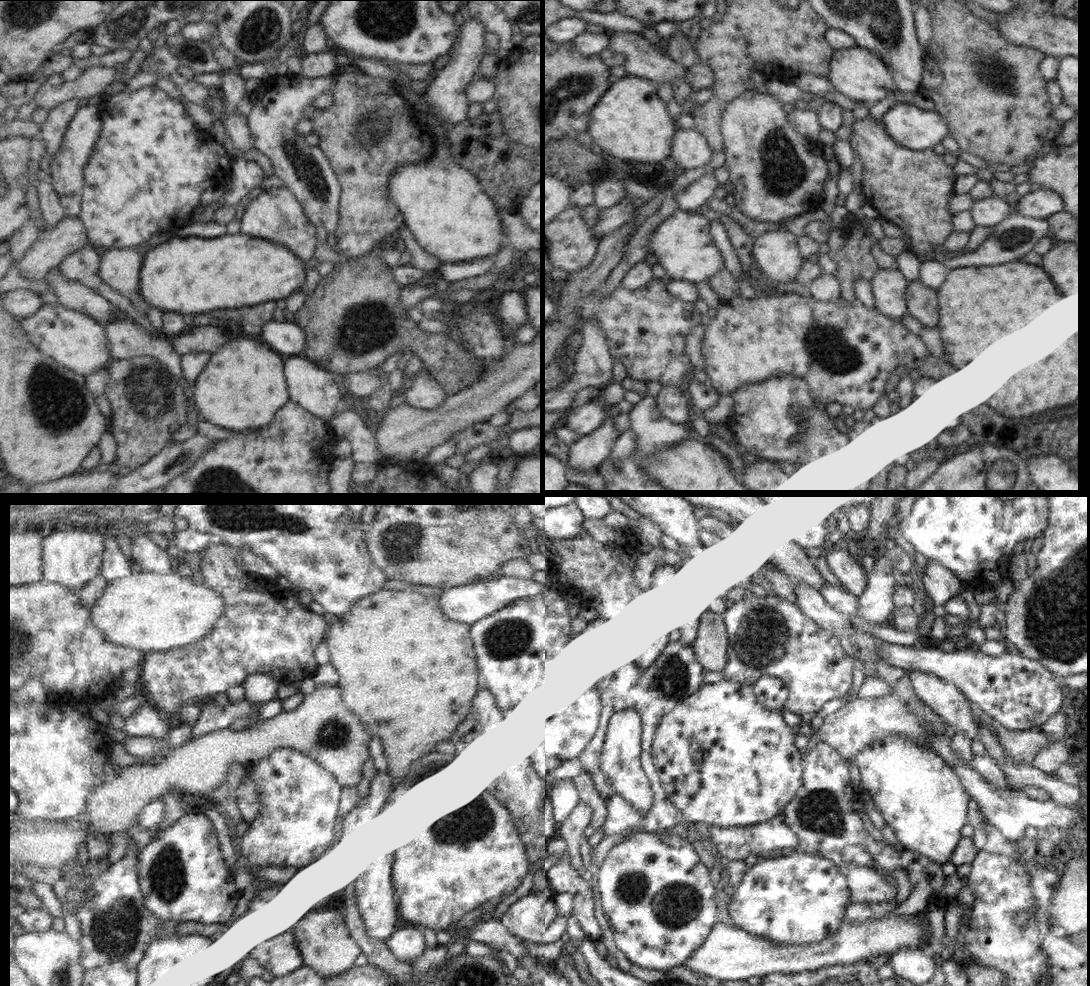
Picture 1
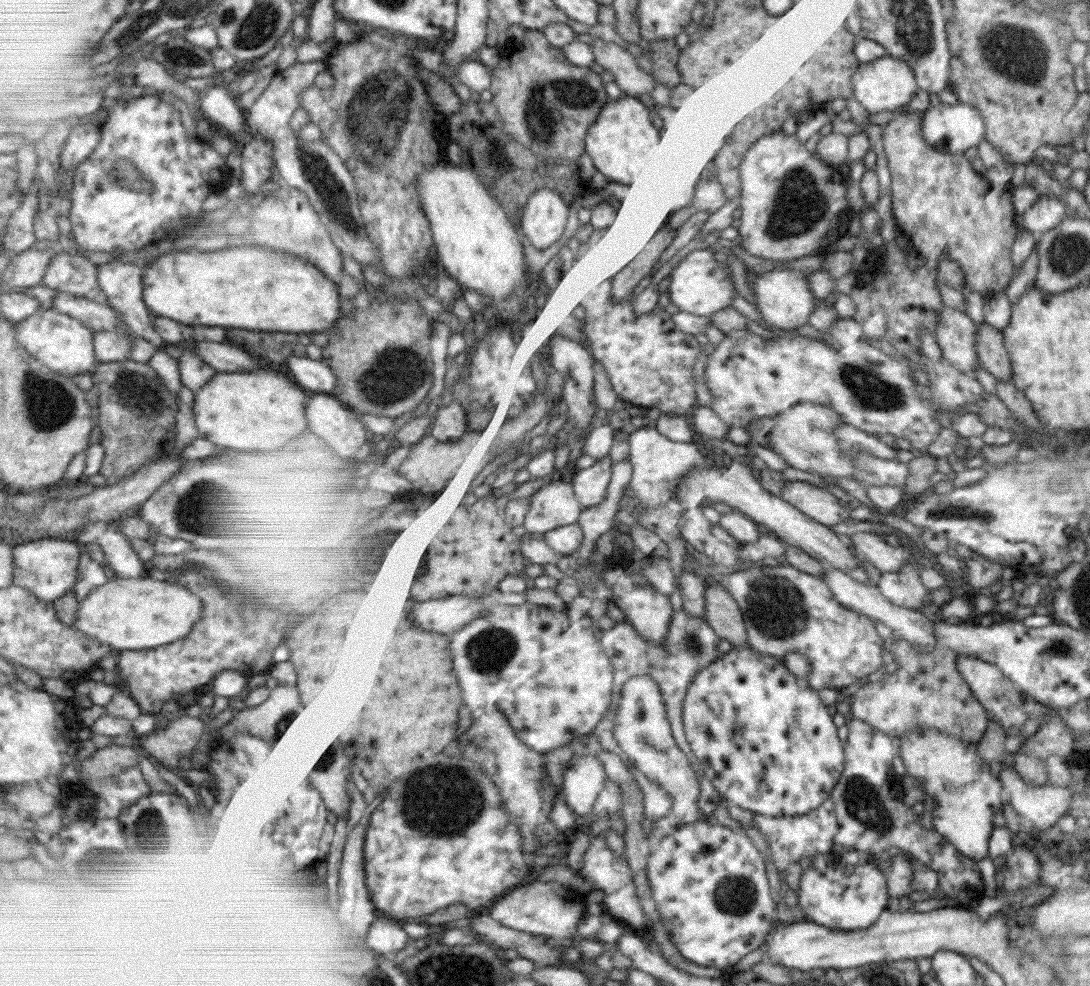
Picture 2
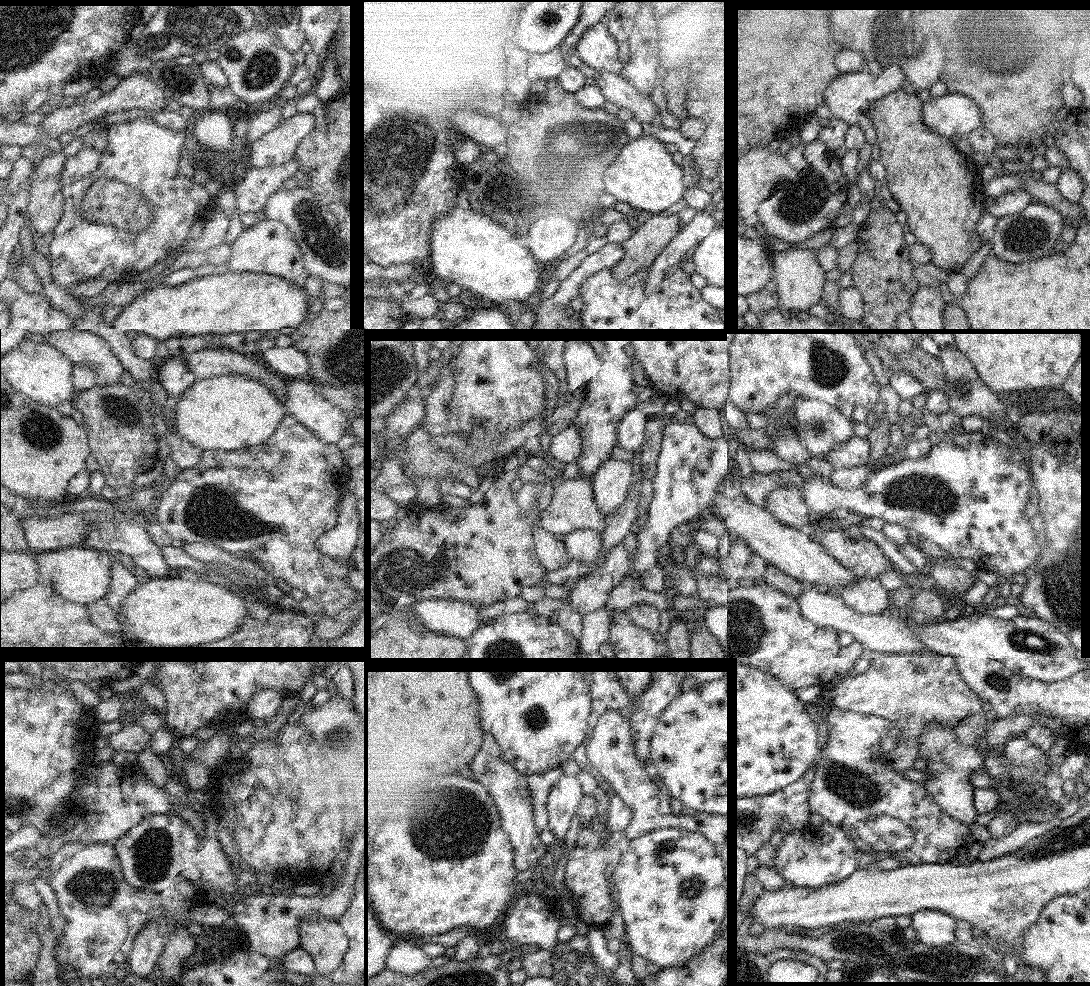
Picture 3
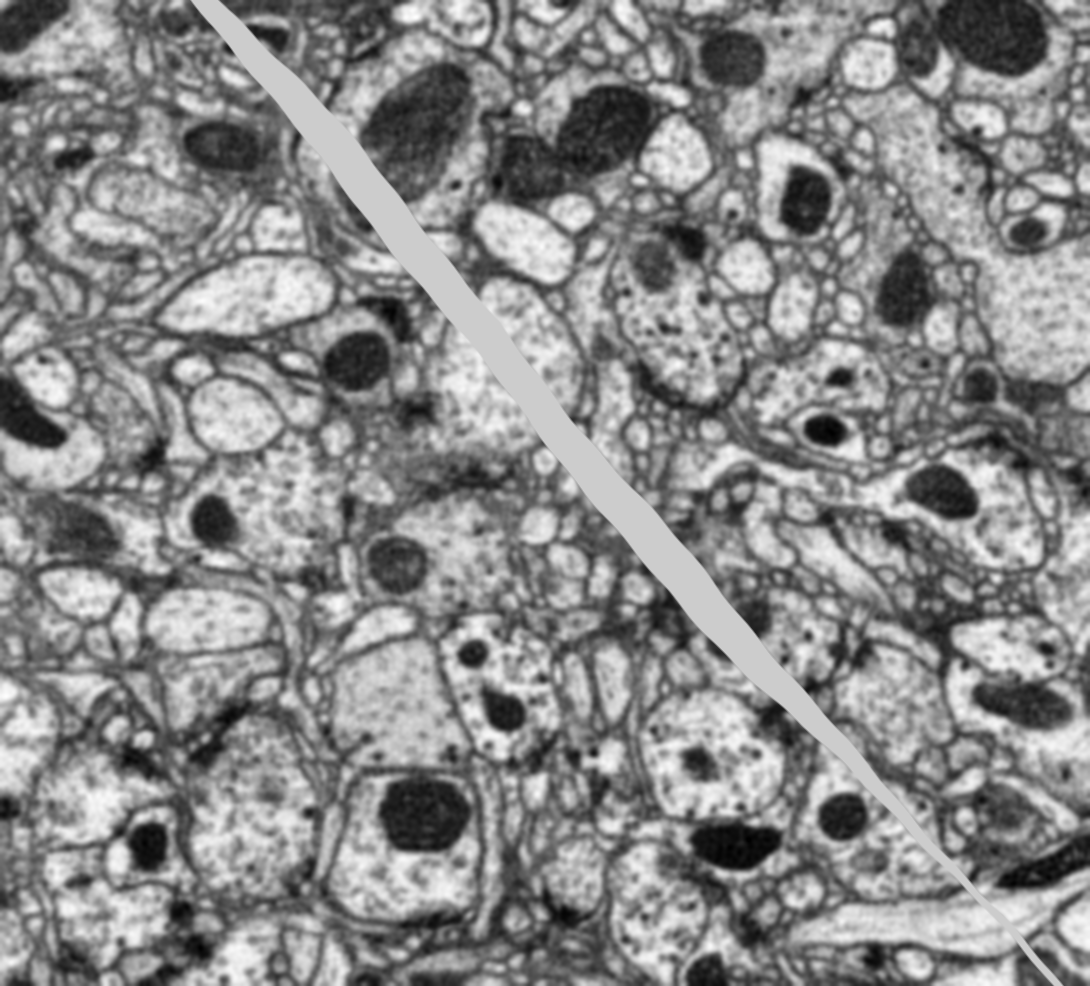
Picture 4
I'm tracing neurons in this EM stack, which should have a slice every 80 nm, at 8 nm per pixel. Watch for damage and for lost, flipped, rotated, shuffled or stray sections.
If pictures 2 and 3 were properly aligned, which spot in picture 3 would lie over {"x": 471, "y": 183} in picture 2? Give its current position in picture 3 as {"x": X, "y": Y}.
{"x": 477, "y": 212}

